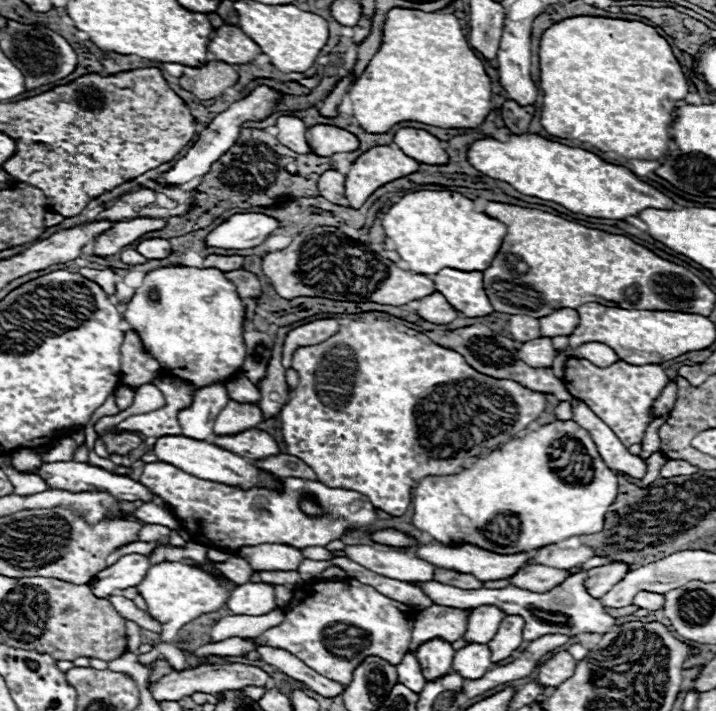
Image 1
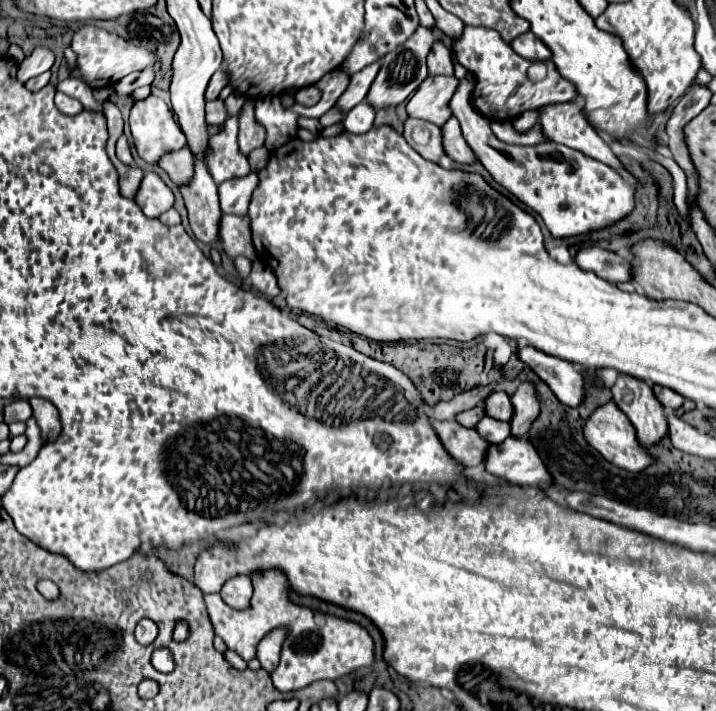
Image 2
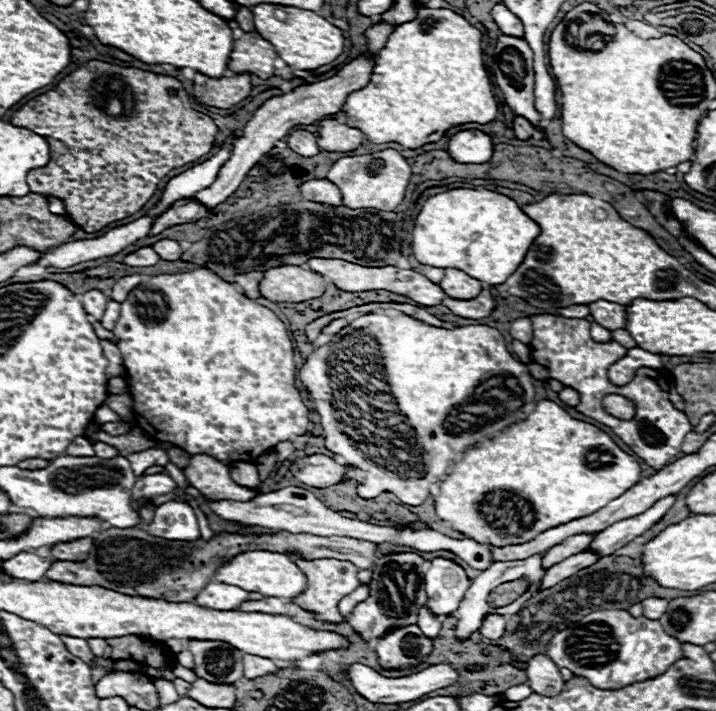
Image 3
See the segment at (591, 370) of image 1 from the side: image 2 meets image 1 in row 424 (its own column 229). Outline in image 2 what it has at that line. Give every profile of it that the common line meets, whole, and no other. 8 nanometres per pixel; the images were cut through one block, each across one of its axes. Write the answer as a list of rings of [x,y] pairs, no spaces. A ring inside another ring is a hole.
[[[266,570],[252,576],[254,596],[248,610],[232,610],[220,600],[220,594],[206,594],[206,606],[216,636],[220,636],[228,648],[236,650],[244,660],[254,658],[256,644],[274,628],[286,628],[288,636],[282,644],[280,664],[270,674],[274,686],[280,692],[296,692],[316,680],[336,680],[356,668],[370,668],[374,662],[374,642],[362,626],[346,622],[334,616],[312,612],[304,606],[296,606],[288,600],[288,580],[278,570]]]

